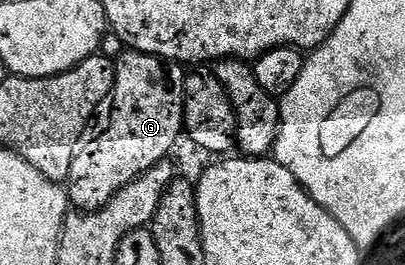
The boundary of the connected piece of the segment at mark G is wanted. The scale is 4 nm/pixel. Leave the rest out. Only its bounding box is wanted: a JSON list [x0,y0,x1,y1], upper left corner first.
[70,49,187,212]

